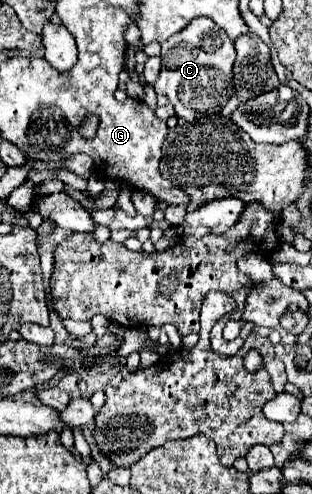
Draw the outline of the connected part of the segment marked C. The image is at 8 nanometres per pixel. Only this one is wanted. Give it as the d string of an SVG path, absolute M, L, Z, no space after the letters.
M197 17L183 31L169 37L161 47L161 75L153 85L157 95L165 95L175 107L177 115L187 121L195 119L197 115L205 117L221 113L221 109L227 105L227 99L235 95L235 47L225 31L217 27L211 19Z

